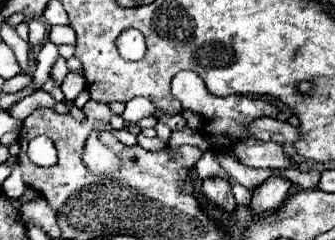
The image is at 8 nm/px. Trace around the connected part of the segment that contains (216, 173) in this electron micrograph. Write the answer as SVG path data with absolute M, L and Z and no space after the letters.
M205 151L203 157L195 163L193 169L195 169L193 175L195 175L199 181L205 181L205 179L209 179L209 177L223 177L223 179L233 181L233 177L219 165L219 161L213 157L211 151Z

